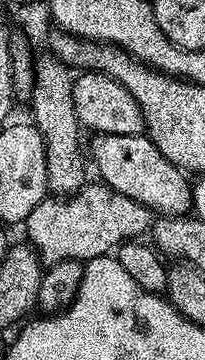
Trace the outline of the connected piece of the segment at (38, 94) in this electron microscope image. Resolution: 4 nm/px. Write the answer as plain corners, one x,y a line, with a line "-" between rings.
39,54
35,58
34,87
30,96
31,120
45,141
46,185
53,196
70,196
78,192
87,180
84,151
83,148
82,151
80,149
82,131
72,104
73,78
69,66
63,64
54,54

